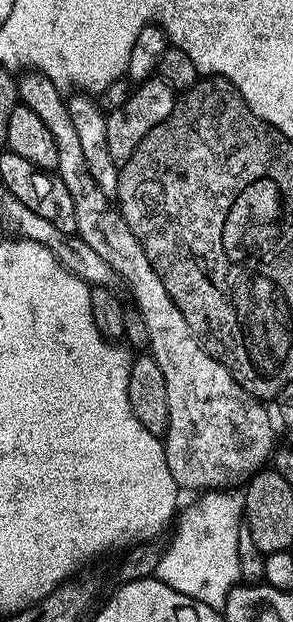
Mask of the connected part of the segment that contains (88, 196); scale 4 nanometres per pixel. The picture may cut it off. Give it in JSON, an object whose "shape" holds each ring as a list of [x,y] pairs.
{"shape":[[[25,69],[16,78],[16,97],[19,105],[30,108],[42,124],[46,124],[50,136],[54,136],[54,144],[58,148],[58,168],[55,173],[66,184],[66,192],[70,192],[70,200],[74,200],[74,224],[76,234],[82,241],[94,248],[94,252],[102,256],[116,273],[121,283],[128,285],[128,294],[131,305],[136,306],[146,320],[146,336],[148,337],[147,349],[153,360],[162,368],[162,376],[166,380],[166,401],[170,403],[170,420],[168,432],[163,435],[162,441],[166,452],[166,464],[170,464],[170,476],[174,476],[177,487],[192,490],[195,486],[200,488],[226,488],[230,482],[241,482],[250,475],[259,471],[265,465],[264,462],[273,457],[272,441],[276,434],[272,431],[272,418],[261,399],[255,398],[250,392],[236,383],[234,376],[218,360],[214,360],[204,351],[204,346],[196,338],[196,333],[186,324],[186,316],[178,312],[178,304],[170,300],[170,292],[166,292],[166,284],[158,280],[158,272],[146,260],[146,252],[142,252],[142,244],[138,244],[138,236],[130,232],[130,224],[120,215],[119,209],[114,205],[113,199],[102,192],[99,183],[91,176],[86,166],[85,157],[81,149],[81,141],[78,140],[77,131],[73,121],[70,120],[68,103],[61,87],[50,80],[40,70]]]}

